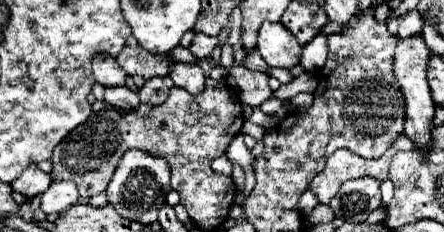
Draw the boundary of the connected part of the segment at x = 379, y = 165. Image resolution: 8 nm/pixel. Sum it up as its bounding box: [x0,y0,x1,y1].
[310,134,412,204]

